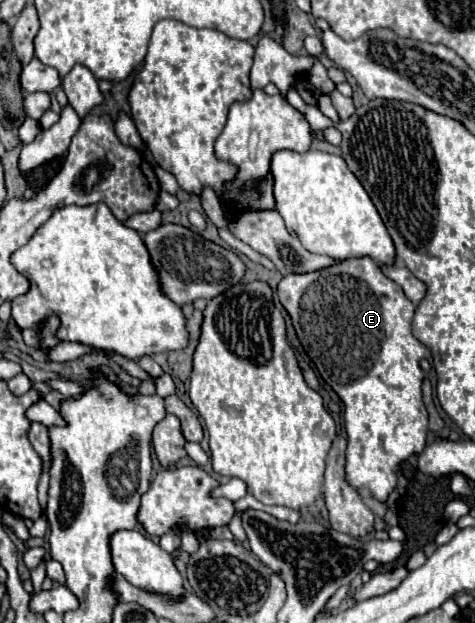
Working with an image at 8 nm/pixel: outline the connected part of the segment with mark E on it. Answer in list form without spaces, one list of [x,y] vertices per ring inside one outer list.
[[[348,258],[344,262],[336,262],[330,268],[324,268],[320,272],[310,272],[310,274],[288,274],[280,280],[278,284],[278,298],[282,302],[282,306],[286,308],[286,312],[292,318],[292,326],[298,334],[298,340],[304,348],[304,352],[308,354],[308,358],[314,362],[314,366],[318,368],[322,380],[340,396],[342,404],[344,404],[344,428],[348,434],[348,450],[346,450],[346,482],[356,488],[356,490],[370,490],[370,494],[380,500],[386,502],[390,492],[396,488],[396,472],[400,468],[402,462],[406,462],[410,456],[420,454],[426,448],[426,438],[428,438],[428,414],[426,408],[422,404],[422,370],[418,366],[420,358],[428,358],[428,348],[424,348],[424,344],[420,344],[420,340],[416,340],[410,332],[410,324],[412,324],[412,316],[414,316],[414,304],[404,296],[402,288],[392,282],[390,278],[386,278],[378,264],[372,258]]]

